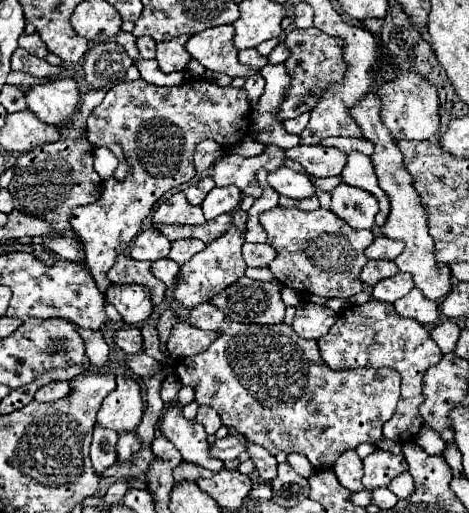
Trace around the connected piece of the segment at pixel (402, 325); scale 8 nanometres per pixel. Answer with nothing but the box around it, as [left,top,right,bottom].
[319,301,443,443]

